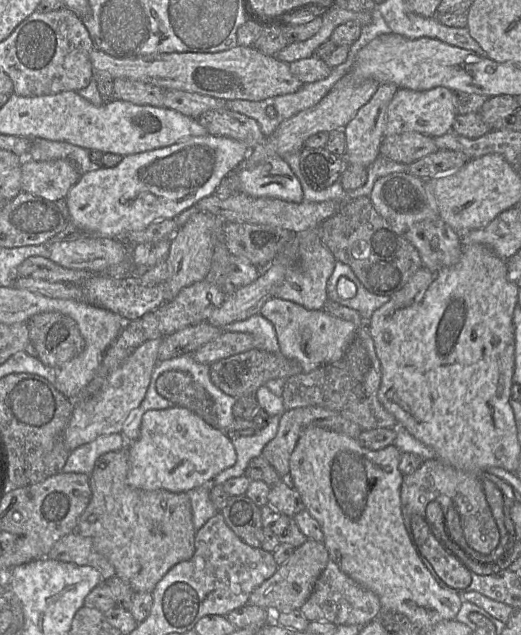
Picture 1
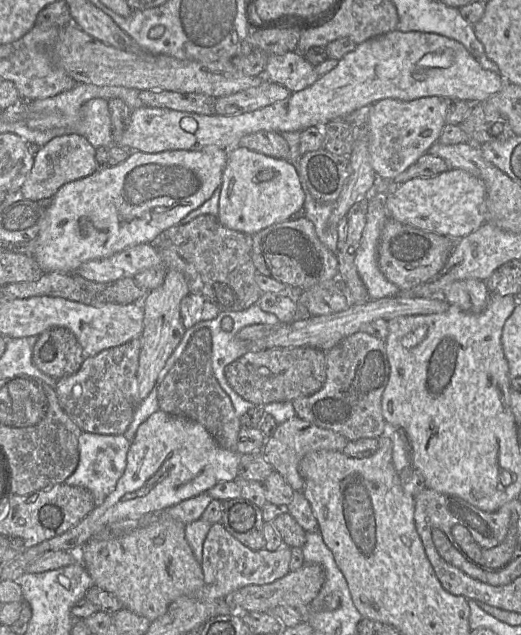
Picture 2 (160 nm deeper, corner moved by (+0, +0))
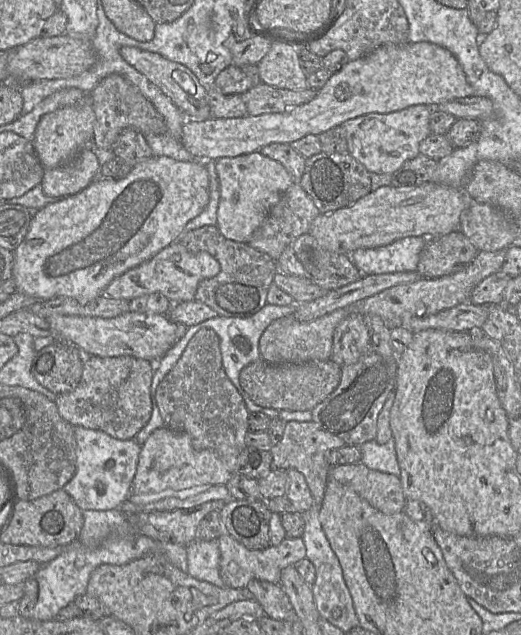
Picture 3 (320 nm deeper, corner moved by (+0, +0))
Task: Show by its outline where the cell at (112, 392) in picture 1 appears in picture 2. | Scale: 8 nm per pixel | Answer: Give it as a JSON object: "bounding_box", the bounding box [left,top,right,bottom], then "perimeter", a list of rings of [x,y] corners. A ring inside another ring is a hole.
{"bounding_box":[136,269,189,407],"perimeter":[[[168,269],[163,283],[159,287],[149,291],[142,300],[144,318],[141,351],[136,374],[138,381],[136,407],[148,396],[155,385],[159,372],[183,338],[186,329],[181,319],[180,303],[189,293],[189,287],[184,275],[176,270]]]}

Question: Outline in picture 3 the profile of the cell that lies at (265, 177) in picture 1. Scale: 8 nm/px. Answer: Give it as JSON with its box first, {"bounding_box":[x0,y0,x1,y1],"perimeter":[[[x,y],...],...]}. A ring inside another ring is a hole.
{"bounding_box":[216,151,299,243],"perimeter":[[[259,151],[218,159],[216,173],[220,187],[217,227],[225,238],[245,243],[262,225],[271,206],[294,182],[299,182],[281,163]]]}

